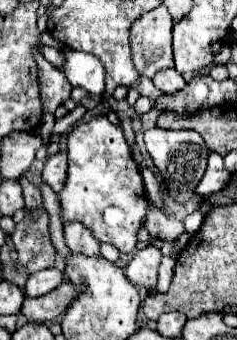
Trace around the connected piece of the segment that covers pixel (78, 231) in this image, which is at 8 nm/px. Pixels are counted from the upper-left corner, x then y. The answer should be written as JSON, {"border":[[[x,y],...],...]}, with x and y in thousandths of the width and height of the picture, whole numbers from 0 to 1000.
{"border":[[[274,656],[274,715],[308,744],[418,750],[418,709],[392,697],[392,685],[367,679],[367,668],[350,668],[350,656]]]}

